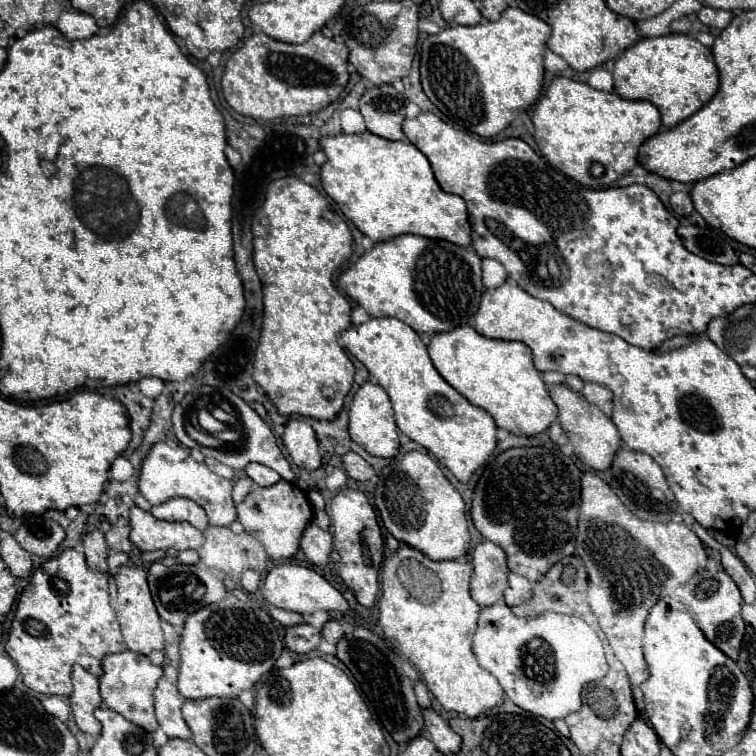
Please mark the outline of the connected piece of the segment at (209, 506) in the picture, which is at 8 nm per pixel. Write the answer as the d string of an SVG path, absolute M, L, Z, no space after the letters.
M156 442L146 460L142 462L142 472L138 478L140 494L152 504L162 504L174 496L184 496L200 504L210 520L210 526L230 526L236 520L236 506L232 502L232 482L214 474L204 462L196 462L190 450L182 444Z

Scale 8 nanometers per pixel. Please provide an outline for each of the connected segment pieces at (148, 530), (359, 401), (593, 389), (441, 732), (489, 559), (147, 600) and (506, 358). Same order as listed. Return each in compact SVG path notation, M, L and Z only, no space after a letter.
M138 506L130 508L130 528L132 544L144 552L168 548L176 548L178 552L190 548L196 550L204 542L204 534L188 522L158 520Z
M364 382L354 394L350 406L350 438L360 444L368 454L380 458L394 458L398 454L398 428L394 422L394 412L388 394L376 382Z
M586 382L584 390L582 390L582 396L590 404L598 406L606 416L612 414L612 390L610 388L606 388L602 384L596 384L596 382Z
M424 710L424 722L430 740L442 754L456 754L460 750L462 738L434 710Z
M480 542L472 552L474 576L470 580L470 594L480 606L502 602L502 592L508 584L506 552L494 542Z
M120 566L116 570L114 578L116 578L116 584L118 584L116 614L118 614L118 622L120 622L122 636L124 636L124 642L128 646L128 650L132 650L136 654L144 654L144 656L148 656L152 650L164 650L166 640L162 636L160 616L156 612L156 606L152 602L150 590L148 590L146 570L138 568L138 566Z
M470 326L434 334L428 352L440 376L456 388L470 404L486 410L498 428L514 436L532 436L548 430L558 418L558 408L548 396L540 372L532 364L532 350L522 342L492 340Z

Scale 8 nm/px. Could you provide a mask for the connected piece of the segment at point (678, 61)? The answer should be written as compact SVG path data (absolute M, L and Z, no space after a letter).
M666 34L636 42L616 60L612 74L616 94L626 100L652 102L668 128L698 112L718 90L718 68L712 50L686 34Z

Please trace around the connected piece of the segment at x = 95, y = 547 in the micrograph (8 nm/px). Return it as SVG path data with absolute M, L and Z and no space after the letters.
M92 530L86 534L84 538L84 554L86 554L86 562L90 566L90 570L96 572L108 572L108 546L104 540L104 534L100 530Z

